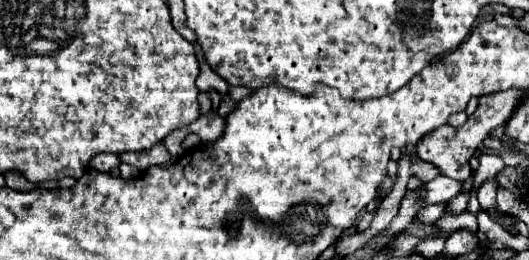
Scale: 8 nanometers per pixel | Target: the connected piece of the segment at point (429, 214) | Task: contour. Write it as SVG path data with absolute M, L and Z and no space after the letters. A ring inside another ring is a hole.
M446 202L434 204L422 208L416 215L415 219L423 224L435 223L446 213Z

